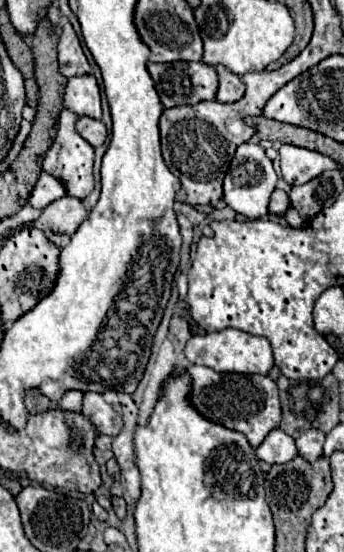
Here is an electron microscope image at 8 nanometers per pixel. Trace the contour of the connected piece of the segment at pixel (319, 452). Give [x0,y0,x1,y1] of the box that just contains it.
[297,430,325,462]

